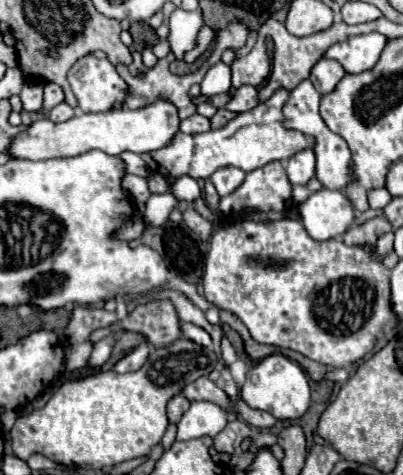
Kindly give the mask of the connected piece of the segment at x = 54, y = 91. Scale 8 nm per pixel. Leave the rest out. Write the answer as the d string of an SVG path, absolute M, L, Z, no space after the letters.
M46 83L44 85L44 109L52 109L56 107L58 103L64 101L64 91L60 89L60 85L56 83Z

